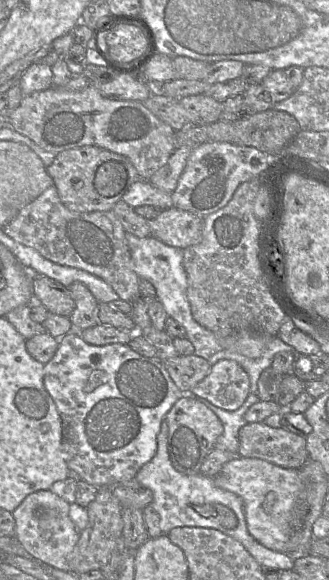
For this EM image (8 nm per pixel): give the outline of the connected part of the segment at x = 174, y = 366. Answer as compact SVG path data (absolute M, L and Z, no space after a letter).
M179 354L162 362L181 391L190 391L209 374L211 369L208 360L195 354L187 356Z

